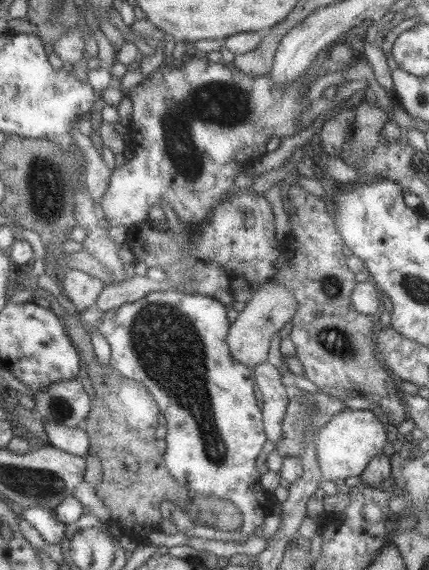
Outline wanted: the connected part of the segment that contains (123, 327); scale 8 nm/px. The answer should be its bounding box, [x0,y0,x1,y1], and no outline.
[95,289,273,543]

